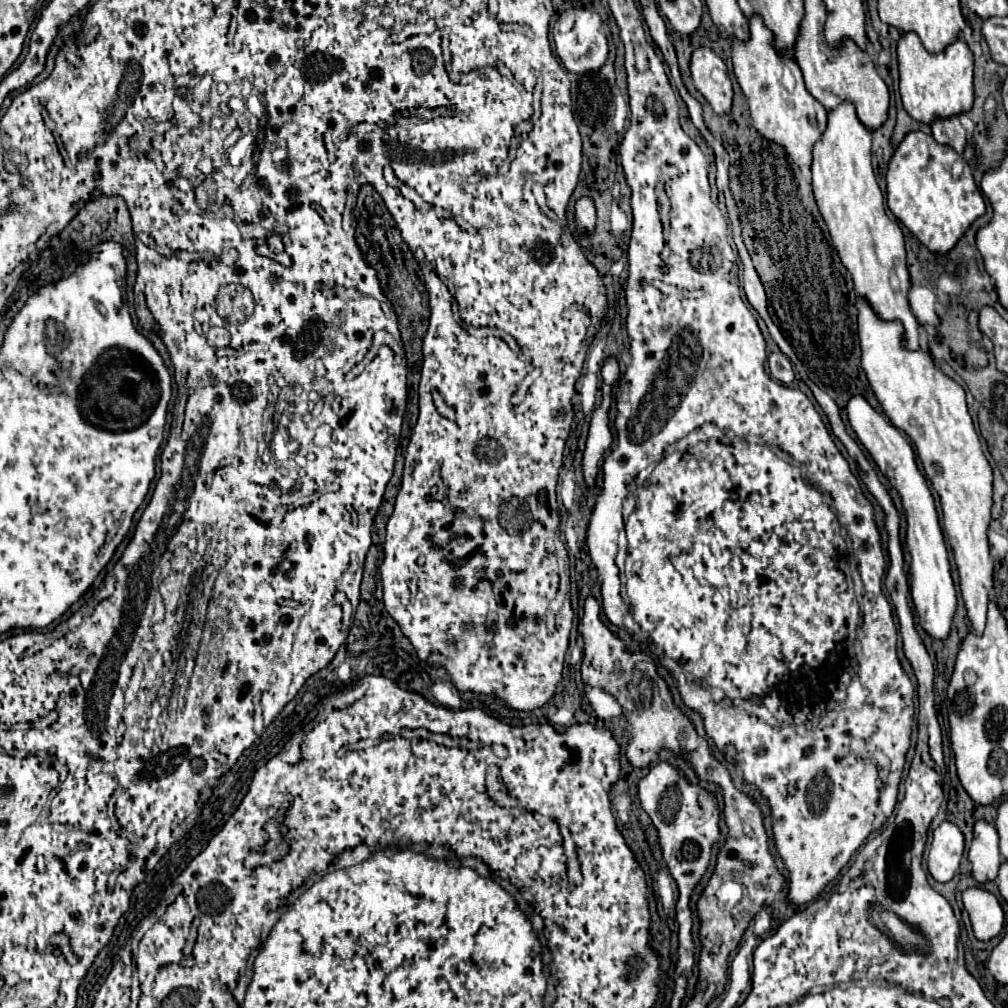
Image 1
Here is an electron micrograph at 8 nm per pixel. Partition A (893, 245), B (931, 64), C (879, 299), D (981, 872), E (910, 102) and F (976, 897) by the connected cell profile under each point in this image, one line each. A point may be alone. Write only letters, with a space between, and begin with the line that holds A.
A C
B E
D
F

